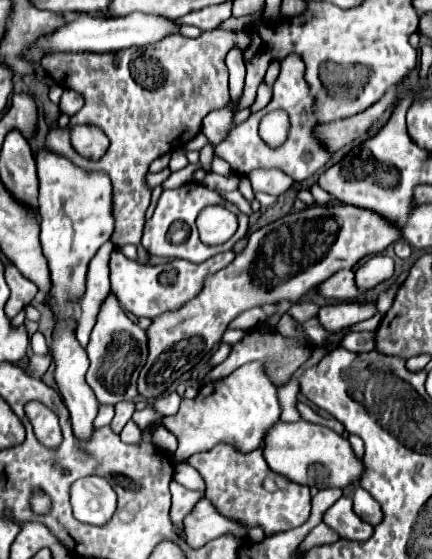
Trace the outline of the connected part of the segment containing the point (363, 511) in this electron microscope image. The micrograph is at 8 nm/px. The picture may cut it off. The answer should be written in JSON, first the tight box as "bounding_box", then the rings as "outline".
{"bounding_box":[352,486,382,526],"outline":[[[360,486],[354,490],[352,494],[352,502],[354,502],[354,512],[368,524],[376,526],[380,520],[382,520],[382,510],[380,510],[380,504],[366,492],[362,490]]]}

